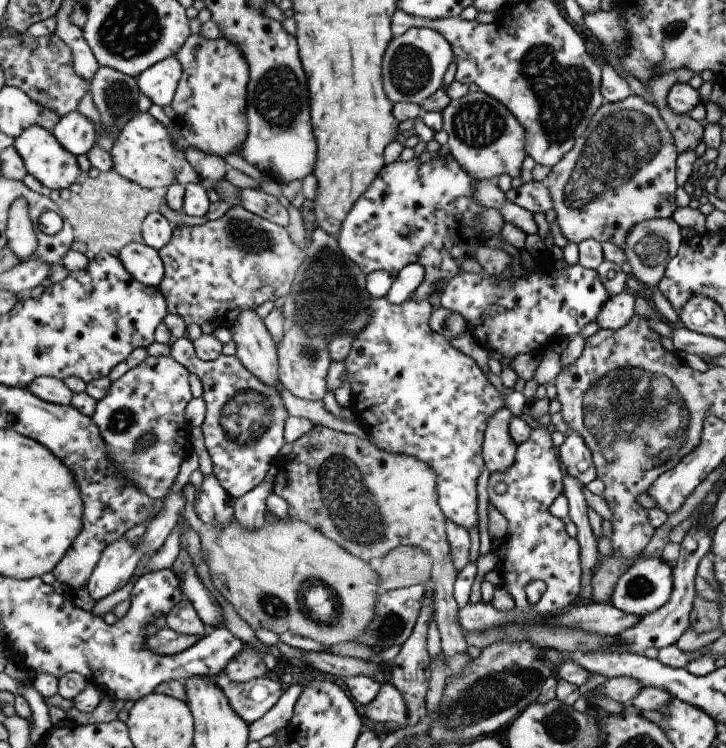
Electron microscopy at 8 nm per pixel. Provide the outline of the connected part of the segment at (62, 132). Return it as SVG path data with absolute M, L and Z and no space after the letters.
M77 110L60 117L58 124L51 130L60 146L76 157L87 154L95 145L97 131L94 122Z

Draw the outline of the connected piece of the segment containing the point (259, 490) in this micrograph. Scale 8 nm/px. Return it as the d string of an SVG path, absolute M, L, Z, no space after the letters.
M263 480L262 484L258 484L254 490L235 499L236 522L249 531L264 527L267 509L266 498L270 492L273 492L273 482Z

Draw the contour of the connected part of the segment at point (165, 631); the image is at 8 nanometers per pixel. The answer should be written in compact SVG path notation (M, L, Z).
M206 626L206 632L202 636L188 636L188 634L180 634L170 627L162 627L159 632L156 632L154 636L147 636L144 640L146 648L156 652L156 654L162 654L162 656L172 656L178 654L191 646L194 646L198 640L202 640L204 636L211 633L215 628L212 626Z

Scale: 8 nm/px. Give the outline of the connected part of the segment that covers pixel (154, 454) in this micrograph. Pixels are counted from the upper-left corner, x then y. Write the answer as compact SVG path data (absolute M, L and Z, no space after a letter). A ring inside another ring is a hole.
M170 355L147 356L139 365L128 370L123 376L112 381L108 394L96 403L96 412L91 416L94 424L100 430L100 436L106 444L108 458L116 470L132 482L140 492L148 494L150 498L163 499L170 492L170 489L177 479L180 466L190 455L190 430L191 425L184 418L186 406L192 400L192 393L189 384L187 368L184 368L177 360ZM150 434L154 436L154 442L144 448L140 440Z

